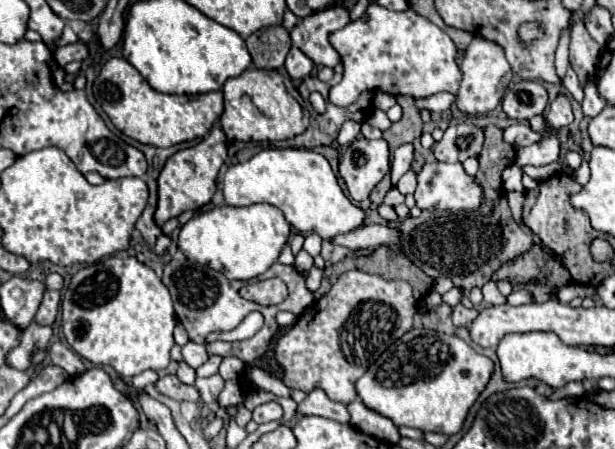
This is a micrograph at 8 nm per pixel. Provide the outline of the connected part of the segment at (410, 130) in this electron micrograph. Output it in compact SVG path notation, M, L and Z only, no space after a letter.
M396 96L396 102L402 106L404 116L400 122L394 122L382 136L388 142L390 152L394 152L400 144L414 142L414 138L422 134L422 124L424 124L420 110L414 106L412 96Z

